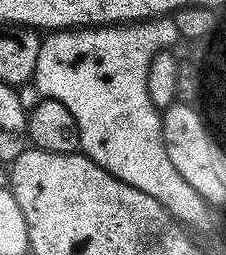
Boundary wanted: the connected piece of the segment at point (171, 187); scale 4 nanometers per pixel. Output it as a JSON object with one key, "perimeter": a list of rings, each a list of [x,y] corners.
{"perimeter":[[[171,17],[144,19],[130,25],[100,25],[97,27],[77,27],[74,29],[52,31],[40,42],[33,87],[36,87],[40,91],[38,94],[42,98],[61,101],[61,105],[65,105],[65,109],[69,109],[69,113],[73,113],[73,117],[77,121],[77,129],[79,130],[79,145],[82,153],[87,158],[94,161],[98,167],[104,167],[113,177],[117,177],[121,181],[125,181],[129,185],[141,189],[141,193],[149,193],[149,197],[153,197],[159,202],[170,213],[172,219],[178,221],[180,224],[188,225],[187,223],[193,222],[194,219],[201,218],[203,210],[208,210],[209,205],[206,200],[203,200],[201,193],[197,193],[197,189],[193,189],[193,185],[189,185],[185,181],[185,177],[181,177],[181,173],[177,173],[177,169],[173,169],[173,161],[169,161],[167,150],[163,144],[163,121],[160,108],[155,107],[149,101],[149,93],[147,92],[147,74],[149,73],[149,65],[153,61],[153,57],[159,51],[174,48],[176,46],[174,43],[179,43],[180,39],[177,26],[174,25]]]}

